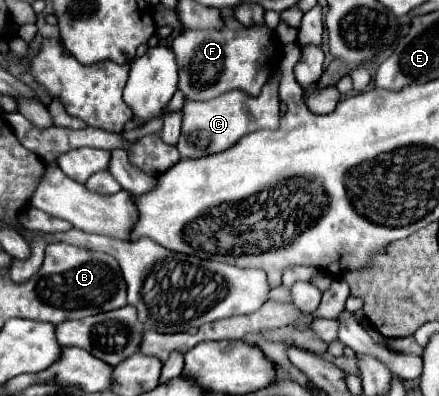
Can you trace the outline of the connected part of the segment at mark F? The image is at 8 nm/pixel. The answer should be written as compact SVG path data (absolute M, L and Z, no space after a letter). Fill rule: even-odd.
M225 17L221 29L183 29L173 39L171 49L179 65L179 91L187 99L195 99L195 101L207 101L231 89L241 89L253 97L259 95L261 87L267 83L267 79L275 69L273 59L277 57L277 43L273 39L273 31L267 25L245 27L235 17Z

